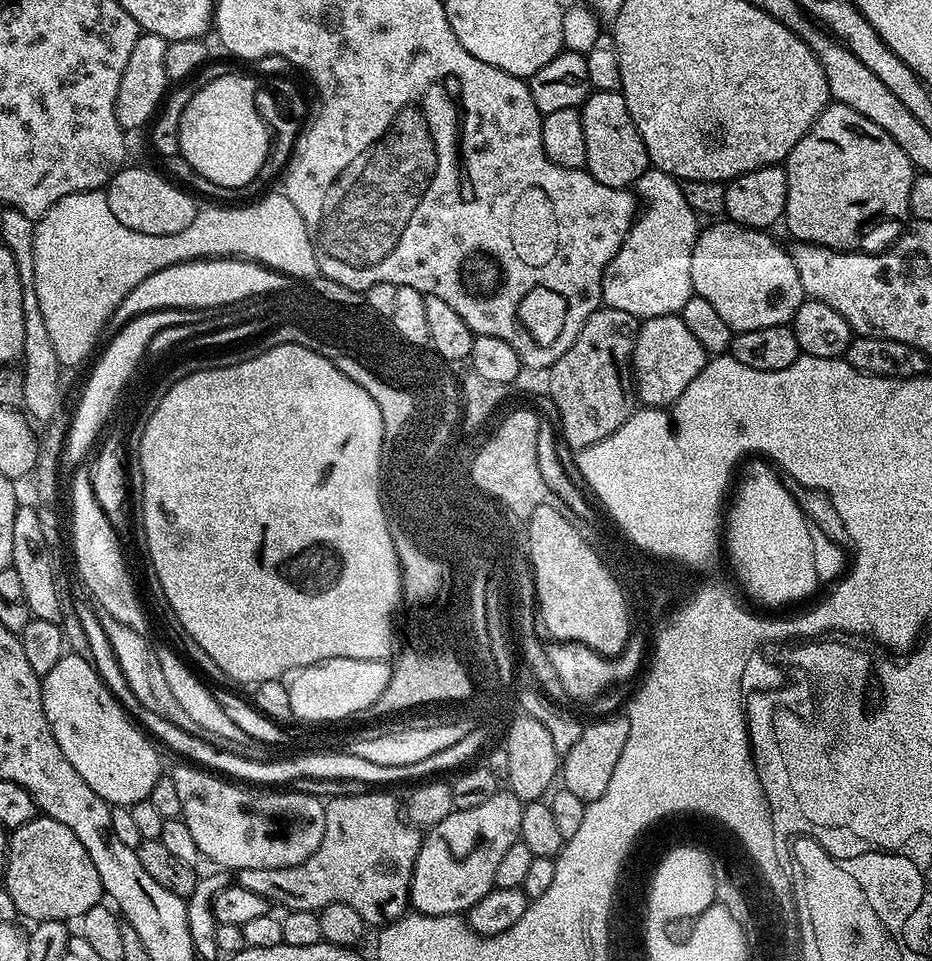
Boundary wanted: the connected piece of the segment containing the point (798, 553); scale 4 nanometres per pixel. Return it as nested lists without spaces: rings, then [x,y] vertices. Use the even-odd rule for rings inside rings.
[[[770,472],[749,473],[726,514],[724,539],[729,558],[747,590],[768,606],[784,606],[813,597],[812,548],[798,512],[801,503]]]

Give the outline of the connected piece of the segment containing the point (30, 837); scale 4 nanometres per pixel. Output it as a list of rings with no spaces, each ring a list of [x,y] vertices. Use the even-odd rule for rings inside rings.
[[[38,814],[26,826],[11,829],[8,838],[8,859],[3,861],[2,886],[14,898],[14,906],[21,917],[41,920],[79,921],[105,895],[98,869],[90,862],[86,846],[78,842],[70,826],[54,822],[54,818]]]

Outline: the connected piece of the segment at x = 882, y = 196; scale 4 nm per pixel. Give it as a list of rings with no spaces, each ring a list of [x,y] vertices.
[[[829,103],[822,114],[818,114],[798,146],[790,150],[786,171],[788,189],[782,224],[788,227],[793,241],[817,244],[823,248],[856,250],[861,247],[860,239],[867,228],[883,220],[900,220],[909,215],[910,186],[914,179],[910,158],[906,158],[902,146],[898,146],[882,126],[874,126],[870,118],[862,118],[858,110],[850,110],[850,106],[845,104]]]

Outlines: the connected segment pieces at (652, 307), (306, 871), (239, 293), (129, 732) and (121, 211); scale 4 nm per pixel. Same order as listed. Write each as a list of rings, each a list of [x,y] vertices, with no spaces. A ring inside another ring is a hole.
[[[649,167],[646,175],[639,181],[639,188],[642,211],[633,220],[632,228],[622,242],[618,254],[614,254],[614,258],[606,266],[604,276],[600,279],[600,294],[607,307],[626,310],[626,314],[634,314],[641,321],[646,321],[655,316],[679,314],[682,306],[686,306],[686,302],[693,296],[690,254],[694,250],[694,242],[700,234],[701,225],[696,212],[690,210],[690,202],[686,202],[683,187],[675,176],[668,176],[661,168]]]
[[[360,790],[357,796],[340,796],[337,800],[328,800],[324,806],[326,814],[326,830],[322,830],[322,842],[318,846],[318,850],[314,850],[314,854],[310,854],[310,858],[306,858],[306,862],[302,862],[298,866],[290,866],[289,868],[242,868],[235,873],[235,883],[240,884],[246,890],[250,890],[254,894],[261,896],[263,900],[267,900],[269,905],[282,908],[281,910],[292,911],[312,911],[319,913],[320,909],[330,906],[331,904],[345,904],[351,906],[354,910],[358,910],[358,914],[362,914],[365,925],[383,926],[397,920],[399,916],[405,915],[409,911],[410,901],[408,898],[408,887],[412,885],[412,875],[414,874],[414,864],[420,853],[420,841],[422,832],[417,825],[402,818],[402,804],[391,796],[388,790]]]
[[[201,258],[190,264],[170,266],[150,274],[146,282],[138,282],[126,298],[114,310],[108,319],[108,328],[119,330],[125,328],[134,318],[147,312],[156,312],[159,308],[220,308],[223,304],[236,304],[248,300],[249,292],[281,285],[281,273],[265,268],[264,265],[239,258]]]
[[[64,654],[54,665],[54,670],[42,677],[40,689],[46,722],[50,722],[50,730],[54,730],[54,738],[58,738],[62,754],[66,754],[70,766],[78,770],[82,782],[86,782],[94,794],[98,794],[109,806],[131,806],[151,797],[154,782],[158,782],[162,775],[162,756],[156,752],[156,744],[133,723],[120,701],[100,679],[96,665],[87,655]]]
[[[121,168],[108,181],[106,195],[114,218],[118,218],[122,226],[130,226],[130,230],[138,230],[142,234],[178,234],[178,230],[186,230],[186,226],[194,222],[198,211],[198,204],[178,185],[171,184],[166,177],[148,168]]]

